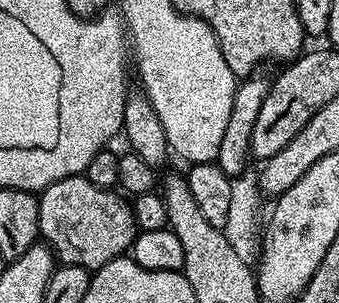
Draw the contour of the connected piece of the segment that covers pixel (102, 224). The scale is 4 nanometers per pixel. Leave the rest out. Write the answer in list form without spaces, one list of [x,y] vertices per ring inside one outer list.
[[[69,177],[52,183],[47,189],[41,190],[38,197],[38,232],[41,240],[54,250],[55,258],[64,265],[79,265],[91,271],[97,271],[109,261],[123,256],[134,244],[136,226],[134,210],[125,196],[119,195],[114,189],[100,189],[85,177]]]

